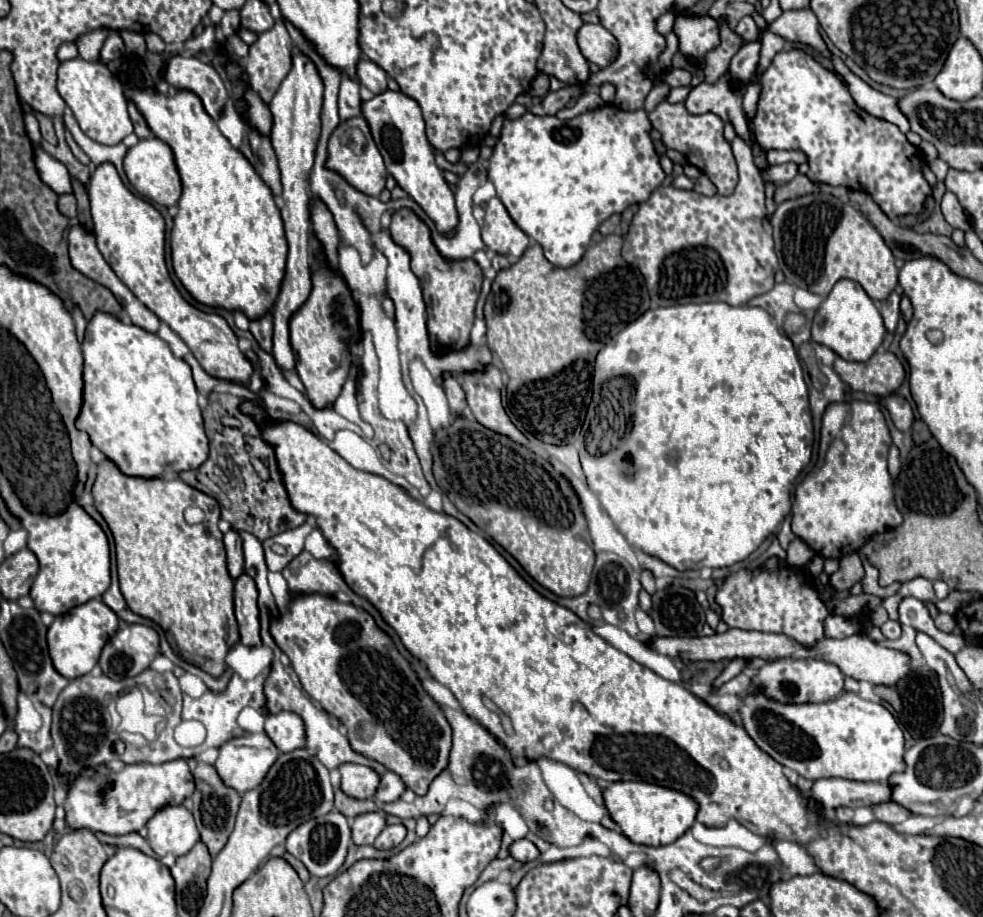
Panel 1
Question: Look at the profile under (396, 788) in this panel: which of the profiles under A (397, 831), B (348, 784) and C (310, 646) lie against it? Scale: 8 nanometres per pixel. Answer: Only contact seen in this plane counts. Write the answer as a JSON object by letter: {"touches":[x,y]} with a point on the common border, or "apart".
{"A":"apart","B":{"touches":[377,787]},"C":{"touches":[399,777]}}

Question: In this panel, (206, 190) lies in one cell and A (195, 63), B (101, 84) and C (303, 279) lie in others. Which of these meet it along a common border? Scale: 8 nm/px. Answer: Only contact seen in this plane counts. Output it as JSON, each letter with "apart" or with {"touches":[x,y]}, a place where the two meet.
{"A":{"touches":[201,102]},"B":{"touches":[124,91]},"C":{"touches":[286,258]}}

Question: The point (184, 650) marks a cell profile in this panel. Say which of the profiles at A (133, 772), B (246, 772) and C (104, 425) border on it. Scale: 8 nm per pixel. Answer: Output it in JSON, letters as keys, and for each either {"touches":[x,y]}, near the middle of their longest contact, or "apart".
{"A":"apart","B":"apart","C":{"touches":[135,476]}}

